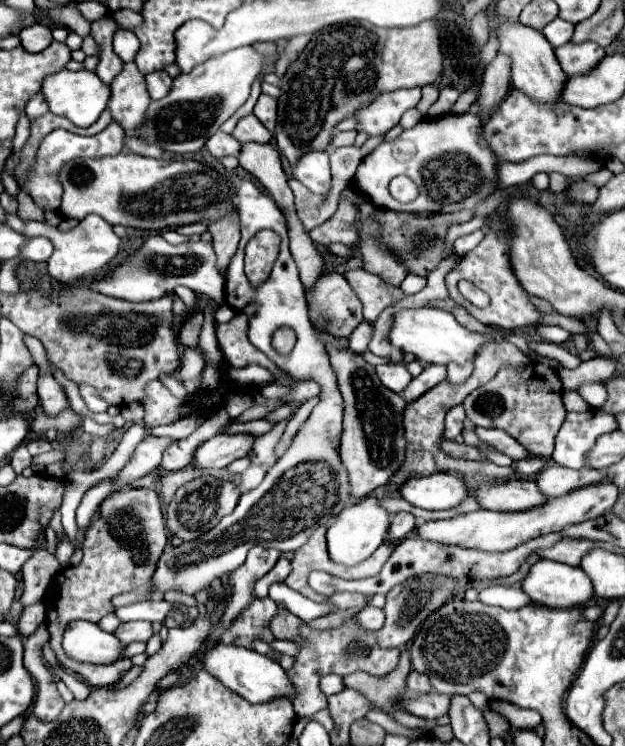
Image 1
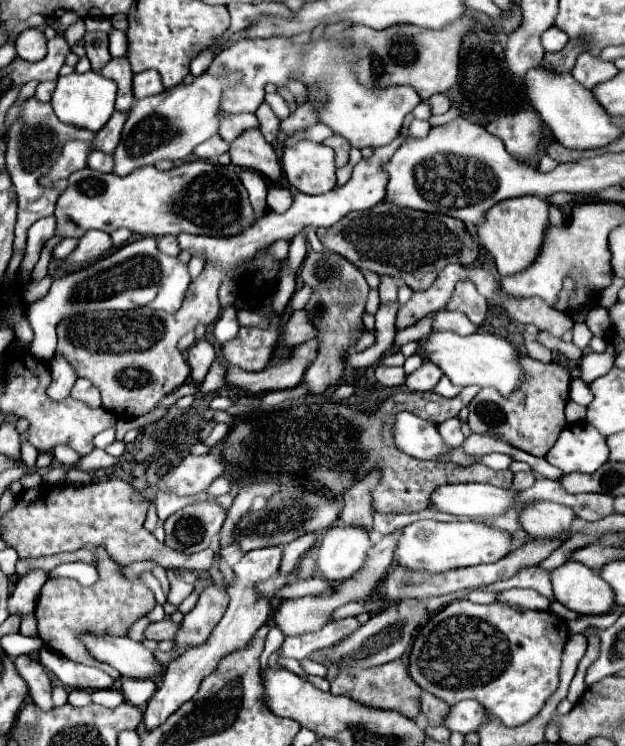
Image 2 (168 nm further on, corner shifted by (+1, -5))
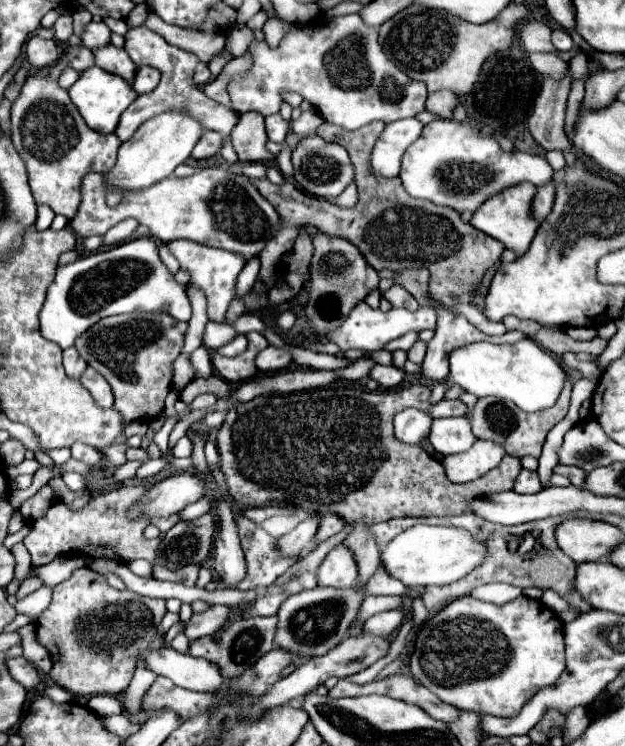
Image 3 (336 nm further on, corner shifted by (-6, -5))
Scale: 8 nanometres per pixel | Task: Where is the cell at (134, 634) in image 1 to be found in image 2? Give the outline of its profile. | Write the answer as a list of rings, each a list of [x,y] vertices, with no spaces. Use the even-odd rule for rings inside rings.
[[[165,618],[165,620],[161,620],[161,622],[151,624],[151,626],[147,628],[145,636],[147,636],[147,638],[153,638],[153,640],[157,640],[157,642],[161,642],[161,640],[173,640],[175,634],[179,632],[179,628],[181,628],[181,624],[175,624],[175,622],[171,622],[169,618]]]

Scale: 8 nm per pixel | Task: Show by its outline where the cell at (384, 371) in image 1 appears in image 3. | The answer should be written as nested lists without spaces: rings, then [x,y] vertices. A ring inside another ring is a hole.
[[[376,364],[370,370],[370,378],[376,380],[382,388],[396,388],[404,380],[404,376],[406,376],[406,372],[402,368],[396,368],[396,366]]]

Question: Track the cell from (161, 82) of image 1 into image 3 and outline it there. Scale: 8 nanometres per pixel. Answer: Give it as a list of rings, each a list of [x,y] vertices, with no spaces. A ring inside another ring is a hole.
[[[140,66],[136,70],[136,76],[134,76],[134,84],[132,88],[138,92],[138,94],[144,94],[144,92],[152,92],[160,82],[160,72],[156,68],[150,68],[150,66]]]

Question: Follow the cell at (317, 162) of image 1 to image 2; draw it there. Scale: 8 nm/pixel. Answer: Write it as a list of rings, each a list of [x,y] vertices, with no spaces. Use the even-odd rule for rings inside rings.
[[[309,140],[285,148],[283,170],[287,182],[303,194],[325,194],[335,188],[335,152],[325,144]]]

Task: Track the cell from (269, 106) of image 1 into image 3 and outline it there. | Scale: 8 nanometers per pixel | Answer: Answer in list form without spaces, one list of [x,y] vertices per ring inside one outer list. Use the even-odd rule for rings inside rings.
[[[272,114],[272,116],[266,117],[265,127],[267,136],[272,142],[284,142],[284,138],[286,138],[286,134],[290,130],[289,122],[284,122],[280,114]]]

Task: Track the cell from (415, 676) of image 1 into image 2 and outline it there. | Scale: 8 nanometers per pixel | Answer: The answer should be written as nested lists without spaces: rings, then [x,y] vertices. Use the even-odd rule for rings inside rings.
[[[423,692],[421,694],[421,710],[427,716],[431,726],[443,726],[443,720],[445,720],[445,716],[449,712],[449,706],[443,700],[435,698],[433,694]]]

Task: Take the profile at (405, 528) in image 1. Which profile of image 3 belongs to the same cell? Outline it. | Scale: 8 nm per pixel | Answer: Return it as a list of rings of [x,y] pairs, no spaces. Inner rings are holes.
[[[382,564],[378,568],[376,574],[370,576],[370,582],[366,582],[366,586],[350,586],[346,590],[334,590],[334,588],[312,588],[312,590],[304,590],[298,592],[294,596],[288,596],[278,610],[278,628],[276,628],[276,644],[280,648],[298,652],[302,656],[302,660],[312,658],[312,656],[320,656],[326,654],[328,650],[332,650],[334,646],[338,646],[348,632],[348,626],[352,624],[352,620],[358,614],[358,606],[362,604],[362,600],[368,596],[406,596],[410,594],[408,588],[398,582],[396,578],[390,578],[390,574],[386,574],[386,570],[382,570]]]

